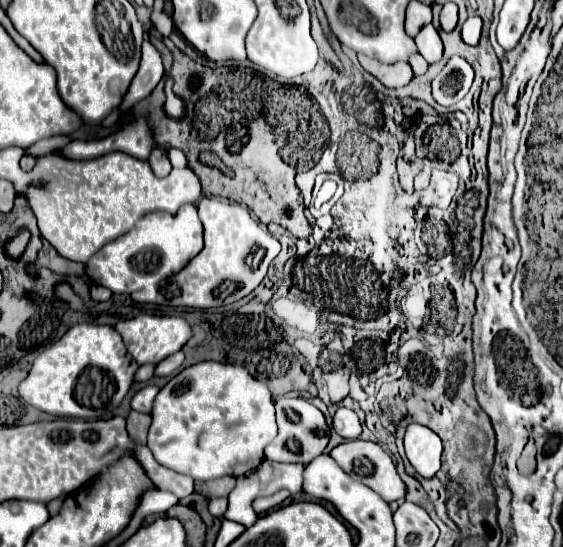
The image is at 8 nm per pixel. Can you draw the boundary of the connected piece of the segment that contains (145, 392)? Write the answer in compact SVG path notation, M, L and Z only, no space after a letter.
M148 385L148 387L140 389L132 397L132 409L140 411L140 413L152 413L152 405L154 405L154 399L156 399L158 391L160 391L160 387L156 387L156 385Z

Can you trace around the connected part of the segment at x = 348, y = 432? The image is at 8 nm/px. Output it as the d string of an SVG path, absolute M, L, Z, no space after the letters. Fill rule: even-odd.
M338 407L338 411L334 413L334 431L344 439L358 439L362 433L358 415L352 409Z

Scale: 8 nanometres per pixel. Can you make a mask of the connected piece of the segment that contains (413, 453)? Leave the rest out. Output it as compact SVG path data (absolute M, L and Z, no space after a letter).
M418 423L408 425L404 435L404 447L408 461L422 477L436 475L436 471L440 469L442 441L432 429Z

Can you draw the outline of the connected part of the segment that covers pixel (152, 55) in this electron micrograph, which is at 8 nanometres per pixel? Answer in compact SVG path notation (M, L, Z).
M143 41L141 55L140 69L134 75L134 79L128 87L128 93L124 95L122 105L102 121L102 127L112 127L118 121L118 115L122 111L132 109L136 103L146 99L154 91L154 87L160 83L160 79L164 75L164 67L162 67L162 57L156 51L156 47L150 41Z

